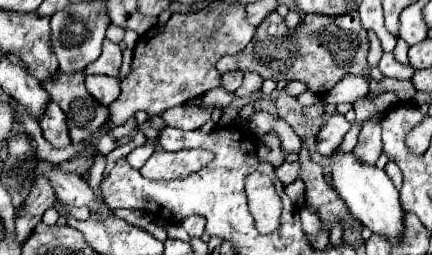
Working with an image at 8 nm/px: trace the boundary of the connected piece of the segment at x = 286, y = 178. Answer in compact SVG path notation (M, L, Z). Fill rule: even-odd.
M283 162L283 164L275 170L275 174L277 174L277 178L281 180L281 184L287 186L287 184L291 184L291 182L297 180L297 174L299 174L299 162L295 162L295 164Z

